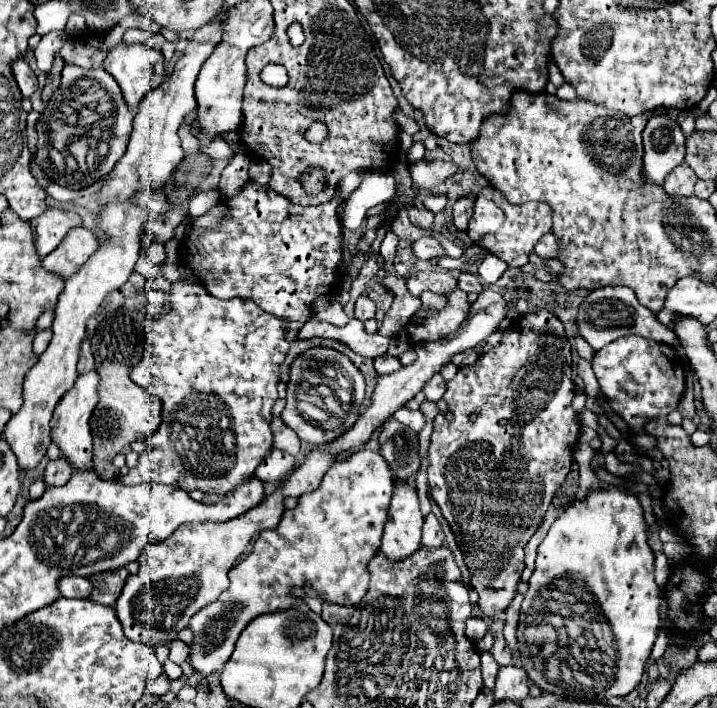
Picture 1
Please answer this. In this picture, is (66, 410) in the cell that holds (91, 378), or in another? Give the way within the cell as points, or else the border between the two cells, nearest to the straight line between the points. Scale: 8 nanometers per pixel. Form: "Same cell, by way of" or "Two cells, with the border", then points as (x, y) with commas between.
Same cell, by way of (75, 410)

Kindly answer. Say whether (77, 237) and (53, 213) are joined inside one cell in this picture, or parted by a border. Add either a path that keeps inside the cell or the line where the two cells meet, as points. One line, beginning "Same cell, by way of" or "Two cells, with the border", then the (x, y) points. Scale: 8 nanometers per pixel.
Two cells, with the border (42, 259), (60, 245), (60, 242), (62, 242), (72, 228), (82, 226)

